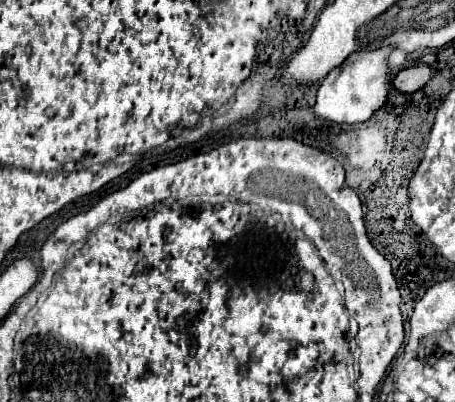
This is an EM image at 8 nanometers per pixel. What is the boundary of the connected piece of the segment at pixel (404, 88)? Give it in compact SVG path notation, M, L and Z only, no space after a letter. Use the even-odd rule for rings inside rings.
M419 63L399 71L393 81L393 87L401 93L413 93L413 91L419 91L423 85L427 85L435 77L435 73L437 73L435 67Z

